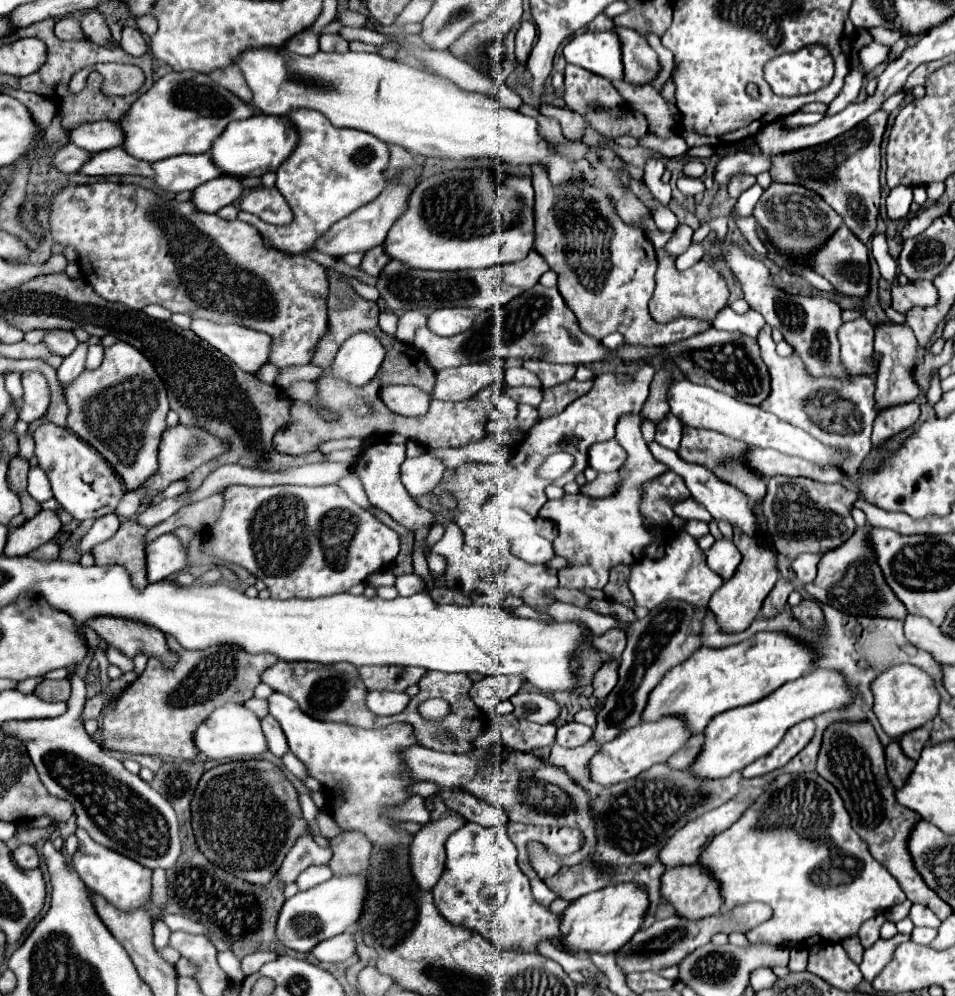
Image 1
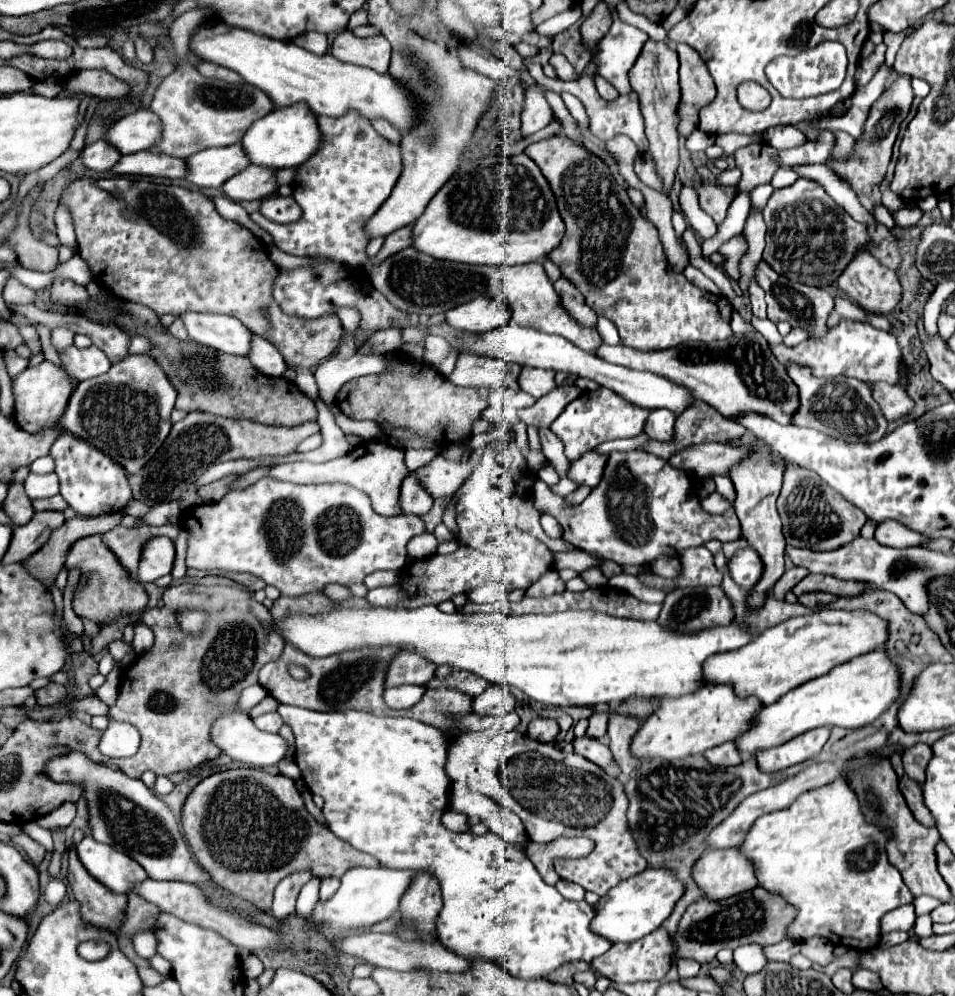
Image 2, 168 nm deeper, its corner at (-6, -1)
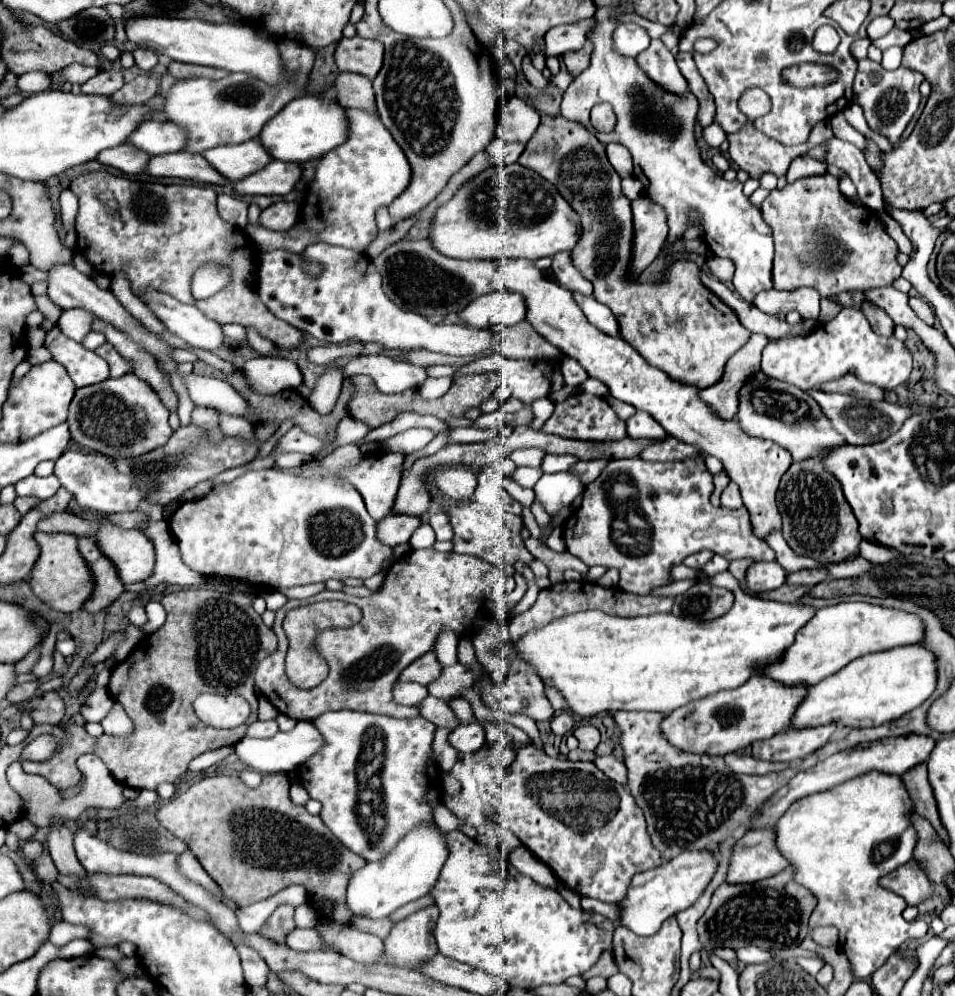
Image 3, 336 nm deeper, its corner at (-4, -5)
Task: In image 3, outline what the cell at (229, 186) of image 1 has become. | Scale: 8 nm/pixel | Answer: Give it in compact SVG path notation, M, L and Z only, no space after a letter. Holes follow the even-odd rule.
M272 159L264 169L234 183L238 195L286 195L300 179L300 167L296 163L284 163Z

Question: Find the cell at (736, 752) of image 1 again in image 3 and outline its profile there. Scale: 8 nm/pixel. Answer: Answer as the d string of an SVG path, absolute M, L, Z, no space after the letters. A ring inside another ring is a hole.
M906 645L884 653L870 653L850 661L836 675L806 687L806 697L798 703L790 727L808 729L820 725L842 725L850 729L878 727L894 721L924 703L936 687L936 657L922 645Z

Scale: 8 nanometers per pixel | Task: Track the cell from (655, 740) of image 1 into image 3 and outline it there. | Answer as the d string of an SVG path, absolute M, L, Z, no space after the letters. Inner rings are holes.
M752 677L752 681L746 681L744 685L714 693L712 697L702 697L700 701L690 701L688 705L674 709L670 715L666 715L660 723L660 733L664 733L664 739L676 747L676 749L688 749L688 753L704 753L704 755L726 755L740 751L754 741L768 739L788 727L788 721L796 709L796 705L806 695L806 687L784 687L768 677Z

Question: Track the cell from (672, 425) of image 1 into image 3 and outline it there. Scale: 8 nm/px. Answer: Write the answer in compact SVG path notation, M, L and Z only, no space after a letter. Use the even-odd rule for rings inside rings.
M636 411L636 415L632 415L628 421L628 435L636 437L636 439L658 439L662 441L668 433L662 429L662 425L648 415L646 411Z

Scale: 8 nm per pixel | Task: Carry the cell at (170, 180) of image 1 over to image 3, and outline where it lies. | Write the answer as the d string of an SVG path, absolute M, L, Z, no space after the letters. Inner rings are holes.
M256 139L240 145L220 145L216 149L204 151L202 157L206 157L208 163L230 183L252 175L272 159Z

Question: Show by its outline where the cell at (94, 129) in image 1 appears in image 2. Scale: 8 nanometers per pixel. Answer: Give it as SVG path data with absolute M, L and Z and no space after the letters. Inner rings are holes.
M138 109L112 123L104 141L124 155L154 149L162 141L162 121L150 109Z

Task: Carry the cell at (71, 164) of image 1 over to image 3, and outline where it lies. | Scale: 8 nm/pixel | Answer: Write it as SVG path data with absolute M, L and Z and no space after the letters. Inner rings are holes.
M126 143L118 145L118 147L112 147L112 149L104 149L96 157L98 163L114 167L114 169L126 173L126 175L142 173L148 159L150 159L148 153L142 153L142 151L138 151L138 149L134 149L132 145L126 145Z

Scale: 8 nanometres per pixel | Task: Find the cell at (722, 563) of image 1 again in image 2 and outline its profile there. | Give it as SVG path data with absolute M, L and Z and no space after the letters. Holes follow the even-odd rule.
M740 549L732 561L728 563L728 569L730 569L730 575L732 579L744 587L744 589L752 589L760 577L762 577L762 571L764 571L764 563L762 559L758 557L758 553L754 549Z

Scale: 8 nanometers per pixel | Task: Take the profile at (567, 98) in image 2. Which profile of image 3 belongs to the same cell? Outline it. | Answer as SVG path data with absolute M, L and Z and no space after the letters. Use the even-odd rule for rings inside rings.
M526 55L526 57L522 59L522 73L524 73L526 81L528 81L534 89L538 89L538 91L548 89L548 85L550 85L548 79L544 79L542 73L532 65L532 57L530 57L530 55Z

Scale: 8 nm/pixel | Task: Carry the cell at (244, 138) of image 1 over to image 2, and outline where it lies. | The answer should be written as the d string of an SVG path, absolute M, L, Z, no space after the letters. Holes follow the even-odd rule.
M306 103L278 107L270 111L262 121L256 121L242 139L242 147L254 165L266 165L270 169L284 169L284 167L298 167L306 159L310 159L322 147L322 135L318 129L316 115L310 113Z

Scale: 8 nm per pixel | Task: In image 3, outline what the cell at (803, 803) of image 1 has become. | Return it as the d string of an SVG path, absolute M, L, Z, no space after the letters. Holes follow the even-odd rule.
M872 771L830 791L814 793L796 801L776 823L776 847L792 867L794 881L814 893L818 901L810 917L810 929L822 925L838 929L840 941L844 943L840 947L848 955L856 979L870 977L900 945L908 941L910 923L902 919L906 901L900 895L884 889L880 879L912 859L912 849L916 843L916 831L908 821L912 811L914 807L902 779Z

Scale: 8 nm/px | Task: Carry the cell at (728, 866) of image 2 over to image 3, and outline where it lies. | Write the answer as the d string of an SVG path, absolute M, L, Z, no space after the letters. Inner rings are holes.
M774 827L748 831L732 845L726 883L754 883L768 879L788 867L774 845Z

